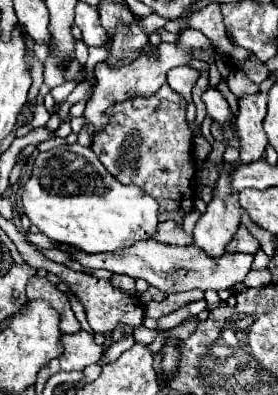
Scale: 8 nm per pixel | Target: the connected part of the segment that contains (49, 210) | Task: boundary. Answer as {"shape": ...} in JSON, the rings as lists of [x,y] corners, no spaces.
{"shape":[[[65,144],[37,154],[33,162],[33,176],[23,186],[23,214],[27,214],[29,220],[51,240],[75,246],[89,254],[127,248],[137,240],[151,238],[159,224],[157,210],[157,200],[153,200],[143,188],[135,188],[135,184],[121,184],[109,176],[107,168],[97,160],[95,152],[79,144]]]}

